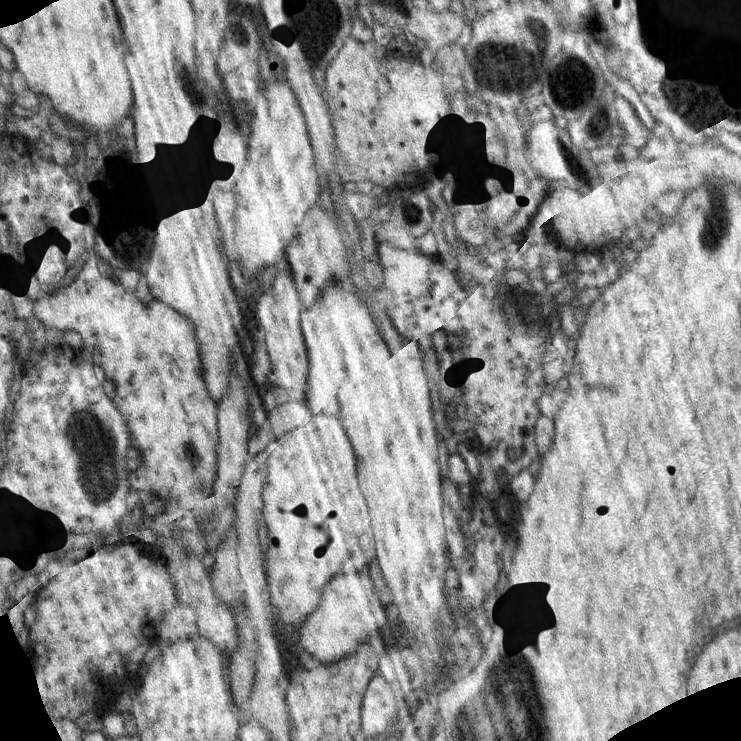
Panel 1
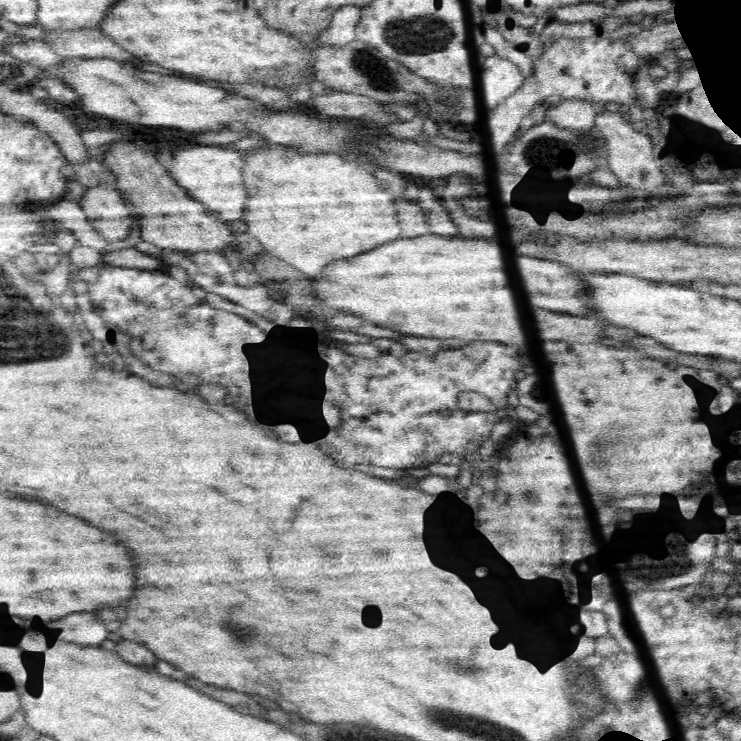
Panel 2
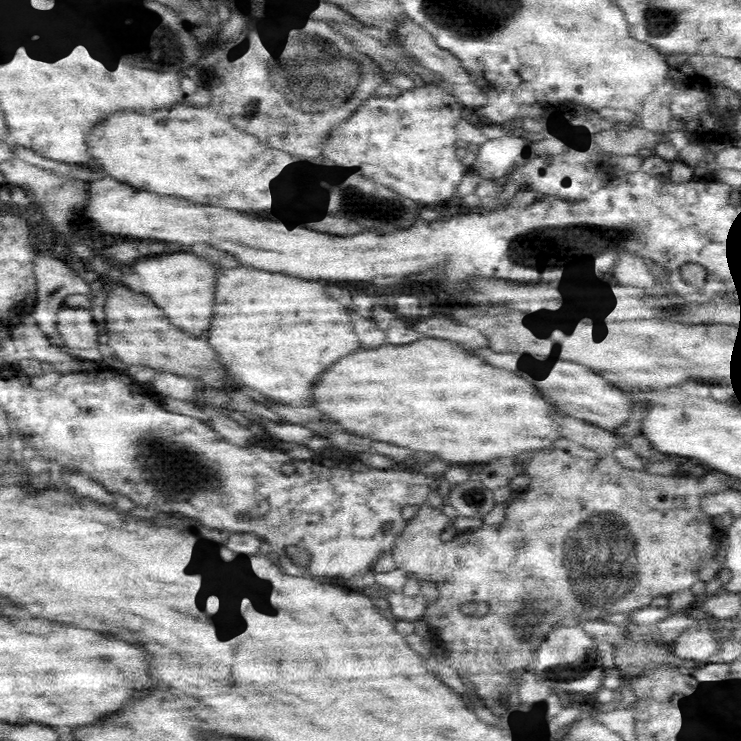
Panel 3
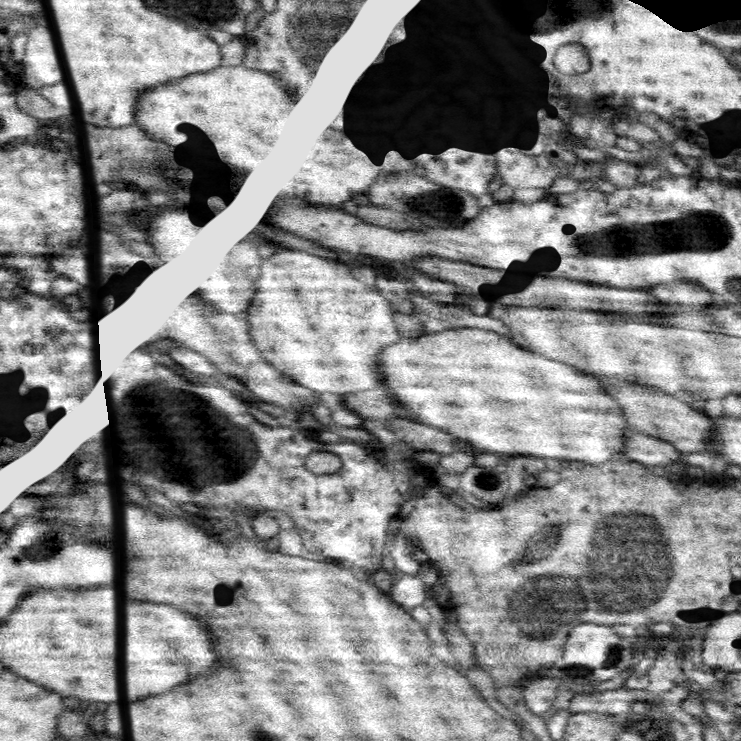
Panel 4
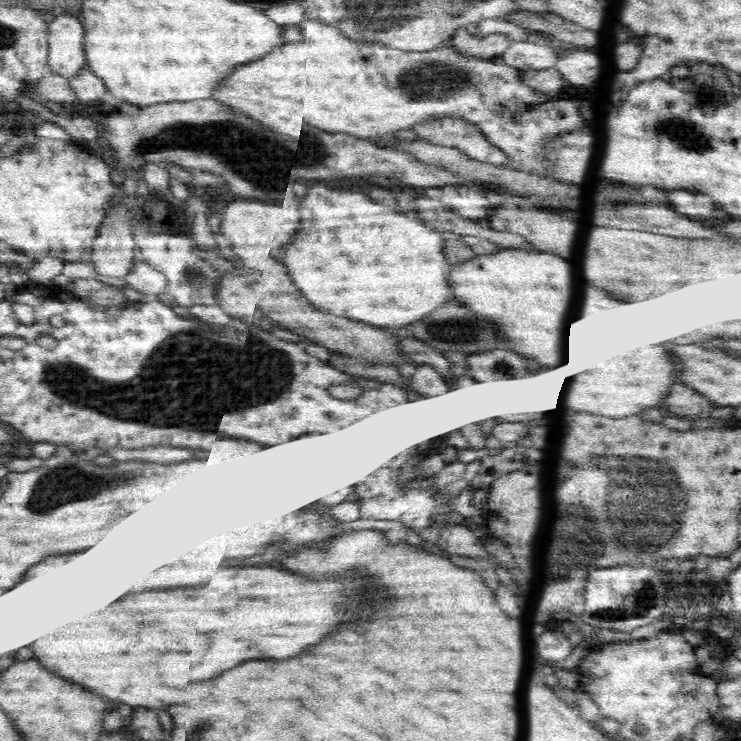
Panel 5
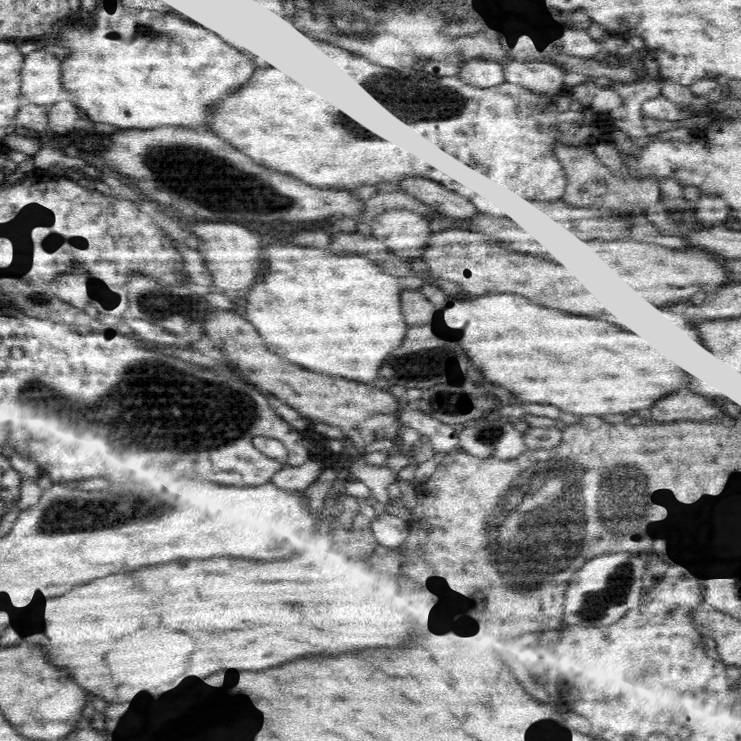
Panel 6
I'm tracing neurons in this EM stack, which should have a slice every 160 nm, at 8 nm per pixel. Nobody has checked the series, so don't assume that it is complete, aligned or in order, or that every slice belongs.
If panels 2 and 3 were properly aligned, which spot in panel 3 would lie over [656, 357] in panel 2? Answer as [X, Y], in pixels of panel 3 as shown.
[632, 455]

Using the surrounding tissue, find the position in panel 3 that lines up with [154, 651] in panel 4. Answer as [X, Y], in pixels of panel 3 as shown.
[152, 680]

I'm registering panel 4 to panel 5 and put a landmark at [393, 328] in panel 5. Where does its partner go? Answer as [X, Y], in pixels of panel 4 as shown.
[358, 407]

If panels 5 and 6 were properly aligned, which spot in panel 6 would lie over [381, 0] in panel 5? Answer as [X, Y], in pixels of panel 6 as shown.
[346, 11]

